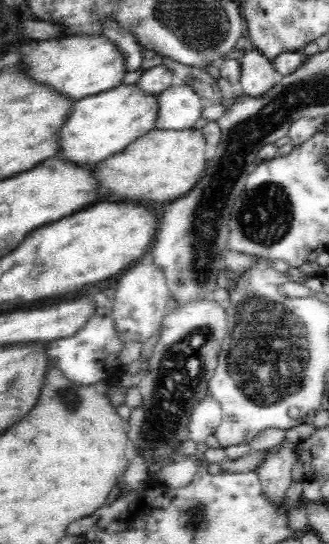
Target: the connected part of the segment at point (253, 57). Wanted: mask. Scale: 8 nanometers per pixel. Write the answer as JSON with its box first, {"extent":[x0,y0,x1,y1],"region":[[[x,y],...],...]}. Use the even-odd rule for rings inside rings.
{"extent":[238,46,284,99],"region":[[[248,46],[242,63],[242,77],[238,88],[251,99],[261,99],[269,94],[284,77],[276,73],[272,62],[261,55],[254,47]]]}

